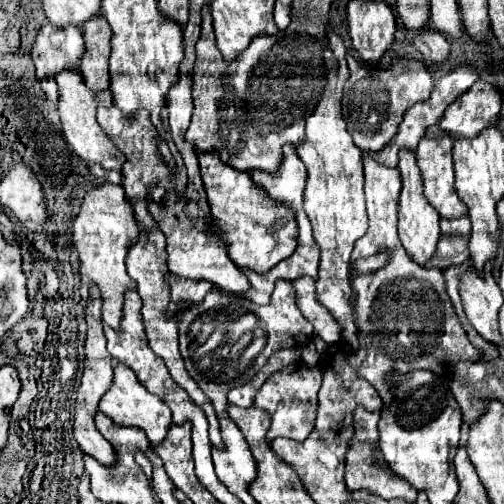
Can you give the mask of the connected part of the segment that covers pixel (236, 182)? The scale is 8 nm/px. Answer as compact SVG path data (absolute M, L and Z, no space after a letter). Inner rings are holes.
M197 151L197 157L213 227L219 237L223 237L231 261L237 267L267 273L279 261L287 259L297 247L297 223L293 211L287 205L275 203L271 197L267 197L245 171L225 165L217 151Z

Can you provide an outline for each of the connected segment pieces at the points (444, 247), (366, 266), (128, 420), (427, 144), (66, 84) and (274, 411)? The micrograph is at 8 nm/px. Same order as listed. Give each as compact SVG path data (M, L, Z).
M441 235L439 237L439 243L437 243L437 251L435 255L425 263L425 267L439 267L445 271L445 267L449 265L461 265L461 263L467 263L471 261L471 255L469 255L469 247L467 247L467 241L469 237L449 237L449 235Z
M381 251L373 257L367 257L367 259L359 259L351 265L351 275L357 275L357 273L373 273L373 271L379 271L385 263L389 261L389 253L387 251Z
M115 363L113 385L101 397L99 411L105 413L107 417L111 417L113 423L117 423L121 427L129 427L131 425L131 427L143 429L145 435L147 435L147 439L151 441L151 445L161 443L161 439L167 435L169 425L171 425L171 411L169 411L169 407L157 395L145 391L145 387L141 387L137 375L129 367L125 367L123 363Z
M441 135L441 139L421 139L415 151L425 181L425 197L445 219L465 215L465 203L461 203L453 185L455 171L451 149L453 139Z
M73 67L69 69L63 69L55 75L55 81L59 85L59 119L61 119L61 129L63 129L63 135L65 139L69 141L69 145L73 147L73 151L87 163L99 163L105 171L121 171L123 163L125 163L125 155L113 145L113 141L105 135L105 131L99 127L97 123L97 117L95 117L95 111L97 107L109 107L113 103L113 97L111 97L111 91L105 89L105 91L91 91L81 73Z
M303 361L291 363L289 367L273 373L263 387L255 395L255 409L263 409L271 415L271 427L267 431L267 441L275 437L287 437L293 441L305 441L315 427L315 407L317 407L317 393L321 387L323 371L319 367L307 367Z

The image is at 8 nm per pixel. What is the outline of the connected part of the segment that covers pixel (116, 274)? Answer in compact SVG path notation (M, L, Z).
M105 181L103 185L89 189L81 203L81 211L73 221L73 245L79 253L81 265L81 299L85 303L85 297L89 297L89 283L97 283L103 299L103 321L113 329L119 329L123 317L121 311L125 291L135 289L135 281L127 275L125 269L125 257L133 239L137 239L137 223L123 187Z

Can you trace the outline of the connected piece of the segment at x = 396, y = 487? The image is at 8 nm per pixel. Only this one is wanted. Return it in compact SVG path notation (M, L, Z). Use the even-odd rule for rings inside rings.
M363 407L355 409L355 417L353 417L355 435L351 439L351 445L349 445L349 451L345 457L345 485L347 485L347 489L365 489L365 491L379 495L383 499L403 497L413 503L417 499L417 491L399 475L387 473L373 463L373 455L379 451L377 449L377 433L379 433L377 423L379 423L379 411L365 411Z

